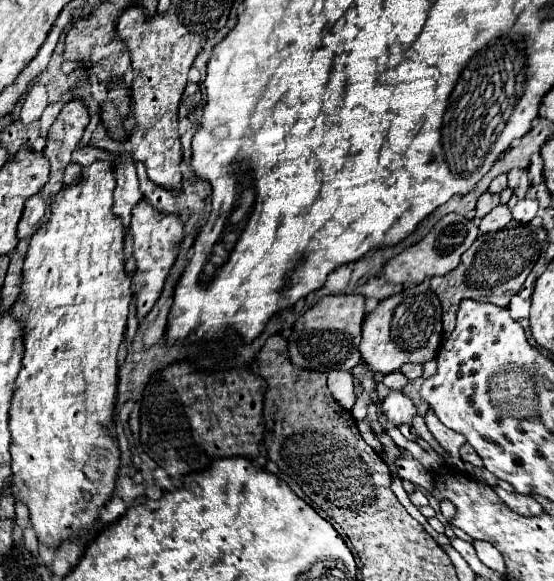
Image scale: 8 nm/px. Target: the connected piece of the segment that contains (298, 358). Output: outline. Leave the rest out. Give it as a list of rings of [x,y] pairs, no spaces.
[[[331,295],[323,297],[315,307],[311,307],[303,317],[297,319],[293,333],[289,337],[289,353],[293,363],[313,371],[351,371],[361,363],[359,343],[361,327],[365,321],[365,297],[363,295]]]

